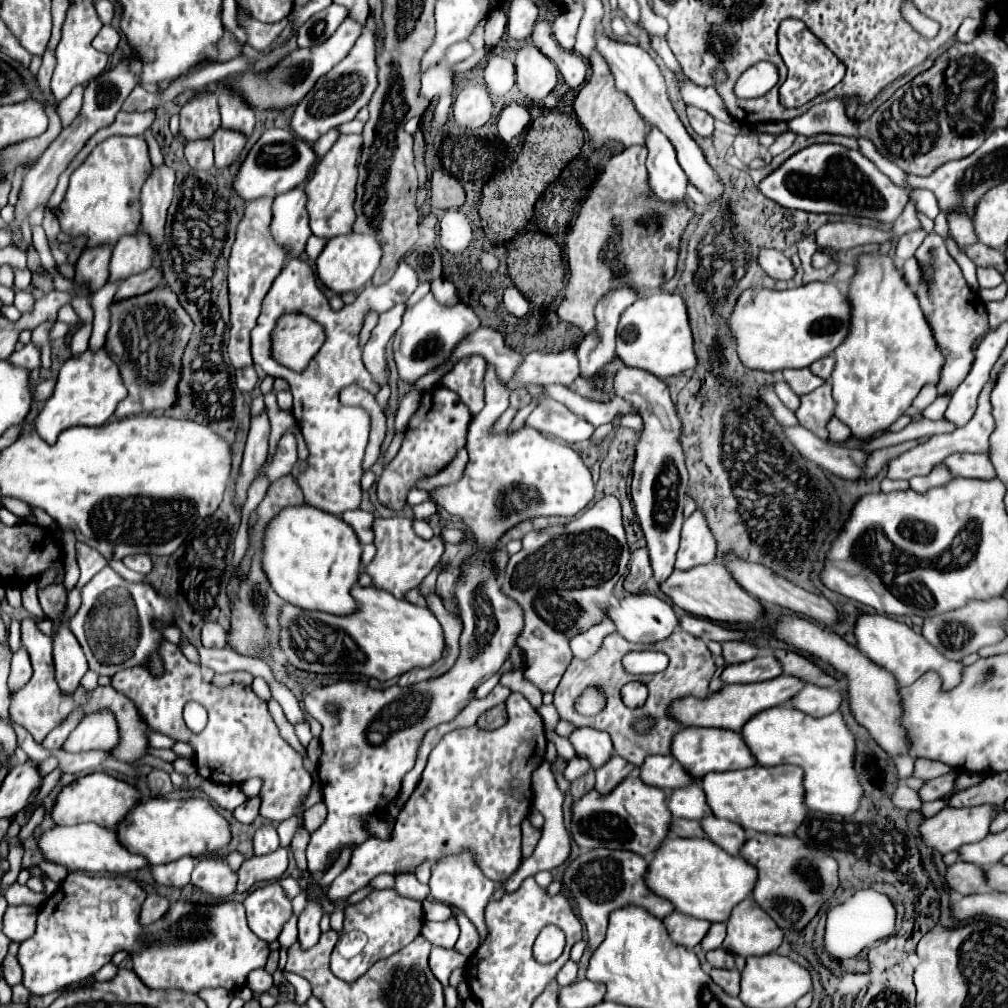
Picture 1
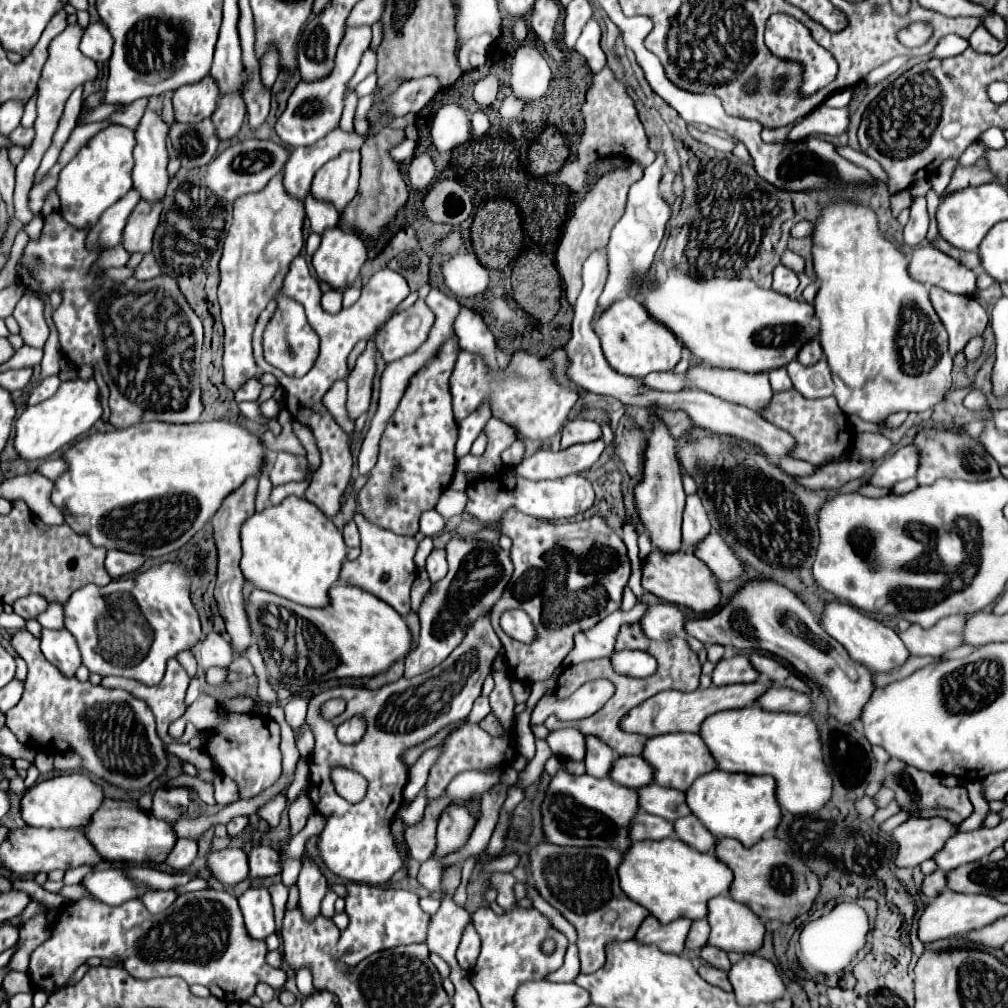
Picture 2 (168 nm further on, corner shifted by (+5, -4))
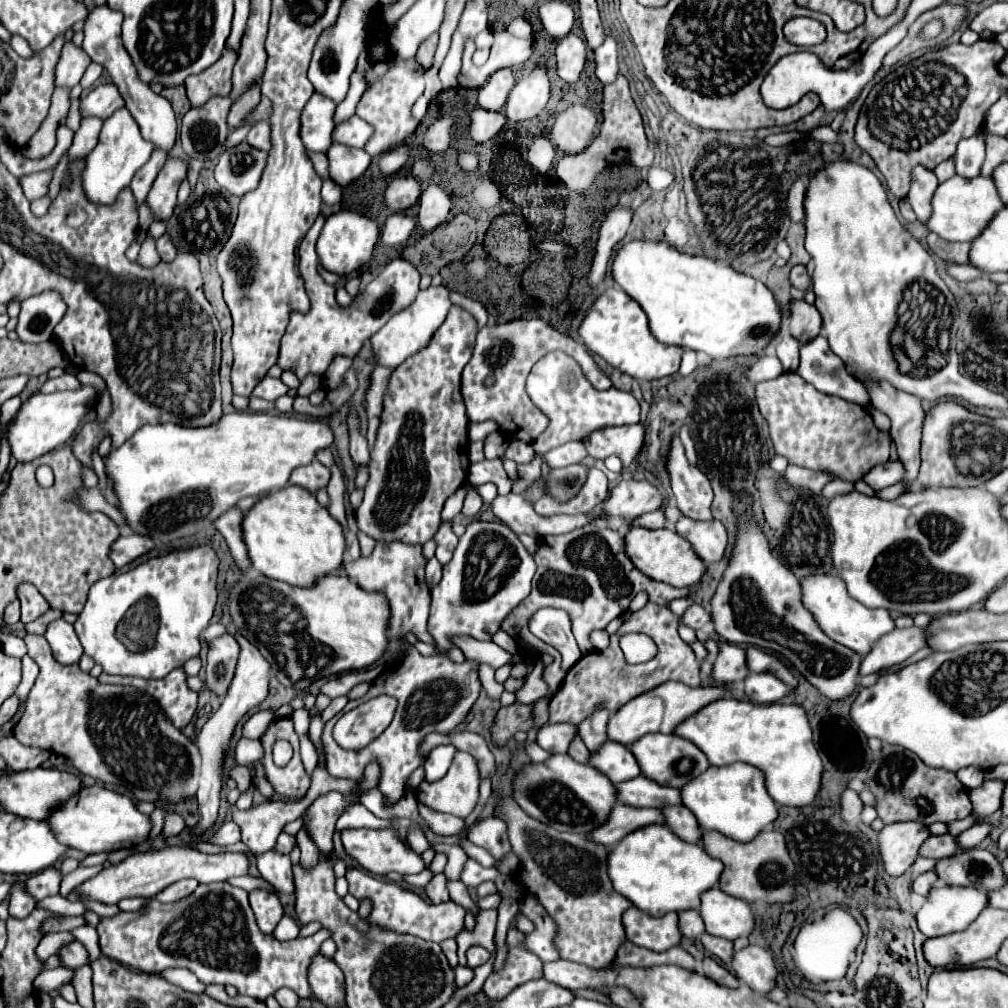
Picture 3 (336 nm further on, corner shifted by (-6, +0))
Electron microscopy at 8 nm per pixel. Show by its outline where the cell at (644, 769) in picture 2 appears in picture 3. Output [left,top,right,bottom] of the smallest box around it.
[589,741,639,785]

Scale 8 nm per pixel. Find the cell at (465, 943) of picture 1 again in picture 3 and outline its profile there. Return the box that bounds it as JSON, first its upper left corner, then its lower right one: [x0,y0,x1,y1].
[467,945,489,969]

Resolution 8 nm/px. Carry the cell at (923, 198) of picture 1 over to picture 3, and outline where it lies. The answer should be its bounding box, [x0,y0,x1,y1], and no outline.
[955,133,985,177]

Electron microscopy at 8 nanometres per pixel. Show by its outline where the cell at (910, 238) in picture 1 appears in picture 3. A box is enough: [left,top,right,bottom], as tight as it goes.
[907,165,937,223]

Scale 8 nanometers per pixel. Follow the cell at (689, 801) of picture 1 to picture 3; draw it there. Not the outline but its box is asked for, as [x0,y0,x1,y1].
[617,775,679,809]

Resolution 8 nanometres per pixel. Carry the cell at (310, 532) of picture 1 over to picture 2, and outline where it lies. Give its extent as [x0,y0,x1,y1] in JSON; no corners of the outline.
[240,497,348,607]

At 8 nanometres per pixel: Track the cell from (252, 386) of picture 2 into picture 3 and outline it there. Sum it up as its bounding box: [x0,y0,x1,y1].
[253,377,289,401]

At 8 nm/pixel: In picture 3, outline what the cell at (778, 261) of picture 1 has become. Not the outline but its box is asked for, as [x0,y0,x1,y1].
[789,265,809,291]

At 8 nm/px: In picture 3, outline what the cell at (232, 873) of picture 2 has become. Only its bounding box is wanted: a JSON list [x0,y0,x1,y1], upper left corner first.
[231,795,311,855]

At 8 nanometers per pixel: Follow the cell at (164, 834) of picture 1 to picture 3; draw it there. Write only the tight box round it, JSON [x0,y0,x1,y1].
[47,787,151,853]

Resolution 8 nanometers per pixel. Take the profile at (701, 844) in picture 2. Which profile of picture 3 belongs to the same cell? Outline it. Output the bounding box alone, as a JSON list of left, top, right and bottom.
[661,805,701,843]

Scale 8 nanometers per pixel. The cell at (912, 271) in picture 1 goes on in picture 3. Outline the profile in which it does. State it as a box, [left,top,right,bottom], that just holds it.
[949,263,983,281]

